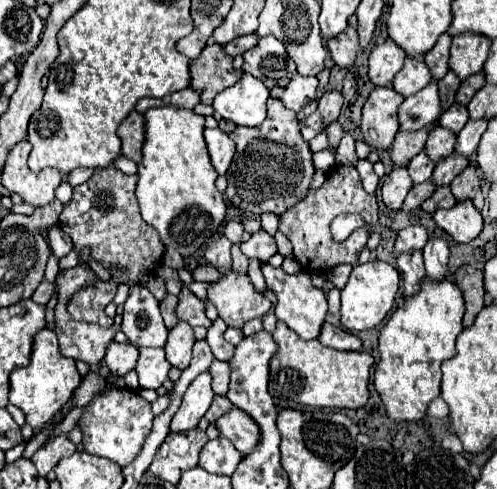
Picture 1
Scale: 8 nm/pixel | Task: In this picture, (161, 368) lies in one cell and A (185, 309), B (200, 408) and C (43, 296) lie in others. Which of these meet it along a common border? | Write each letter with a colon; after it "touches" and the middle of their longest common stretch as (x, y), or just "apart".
A: apart
B: apart
C: apart

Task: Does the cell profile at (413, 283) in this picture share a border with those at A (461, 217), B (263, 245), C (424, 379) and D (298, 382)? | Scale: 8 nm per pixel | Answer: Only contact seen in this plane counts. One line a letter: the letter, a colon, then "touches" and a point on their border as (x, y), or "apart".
A: apart
B: apart
C: touches (419, 291)
D: apart

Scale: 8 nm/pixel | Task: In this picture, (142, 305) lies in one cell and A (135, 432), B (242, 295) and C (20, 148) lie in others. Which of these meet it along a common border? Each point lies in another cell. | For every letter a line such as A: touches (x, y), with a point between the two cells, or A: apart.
A: apart
B: apart
C: apart

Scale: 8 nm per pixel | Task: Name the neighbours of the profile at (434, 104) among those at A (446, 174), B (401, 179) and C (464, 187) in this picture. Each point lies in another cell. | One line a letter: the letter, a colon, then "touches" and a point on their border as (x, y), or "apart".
A: apart
B: apart
C: apart

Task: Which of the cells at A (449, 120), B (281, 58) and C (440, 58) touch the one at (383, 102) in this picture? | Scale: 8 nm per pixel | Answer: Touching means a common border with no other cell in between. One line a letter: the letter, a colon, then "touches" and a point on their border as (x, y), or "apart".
A: apart
B: apart
C: apart

